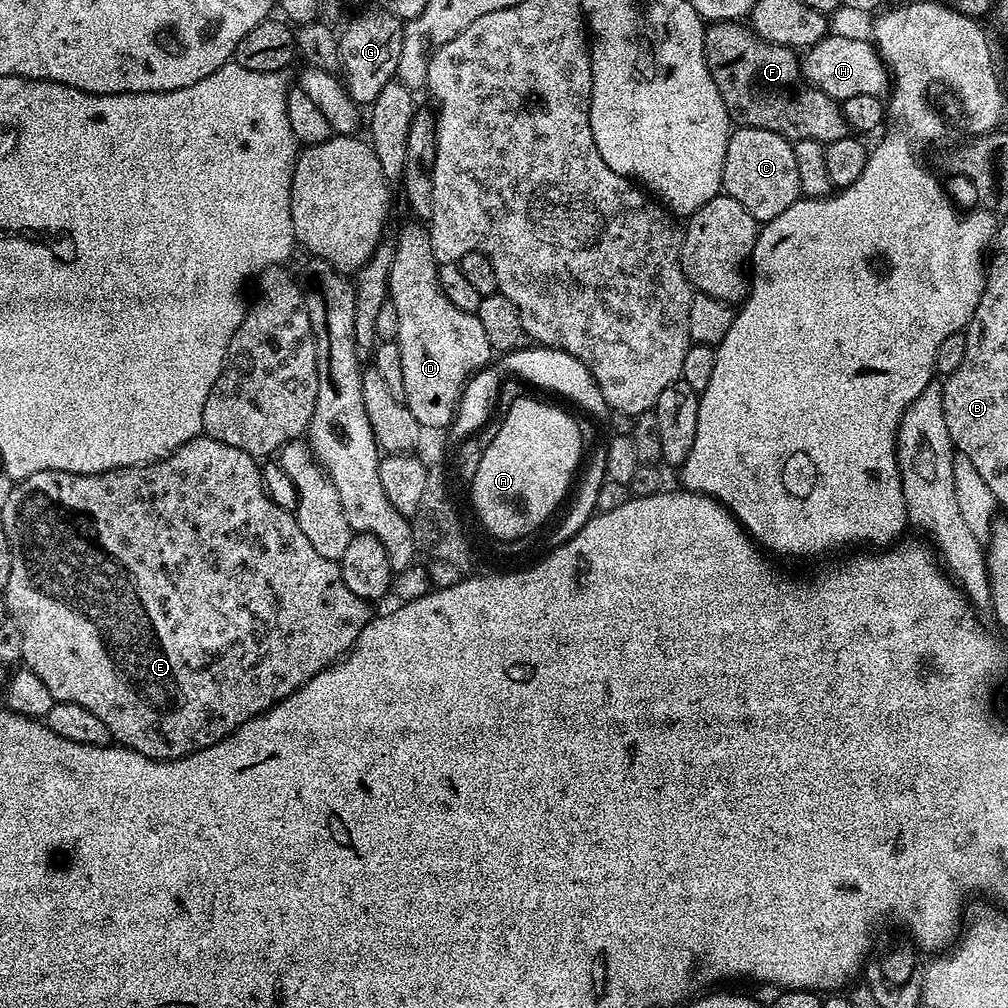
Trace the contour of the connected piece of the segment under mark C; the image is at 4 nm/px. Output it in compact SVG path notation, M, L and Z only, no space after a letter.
M737 127L733 131L730 142L726 146L726 162L722 166L722 188L730 198L734 198L757 222L767 222L778 218L782 210L790 210L796 200L801 199L802 193L798 182L798 162L794 162L793 141L785 136L774 134L770 130Z

